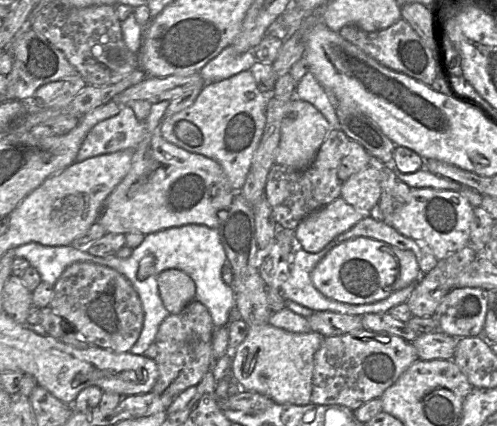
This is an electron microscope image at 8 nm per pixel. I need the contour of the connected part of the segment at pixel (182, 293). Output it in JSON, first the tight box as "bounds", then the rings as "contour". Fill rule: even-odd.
{"bounds":[157,269,195,314],"contour":[[[180,269],[162,271],[157,277],[157,285],[162,303],[170,314],[180,313],[195,300],[195,283]]]}

